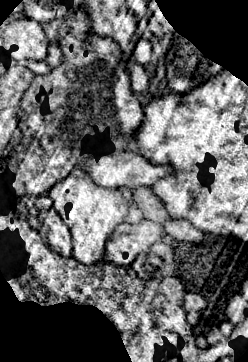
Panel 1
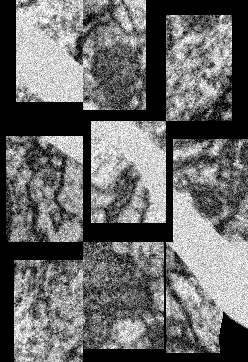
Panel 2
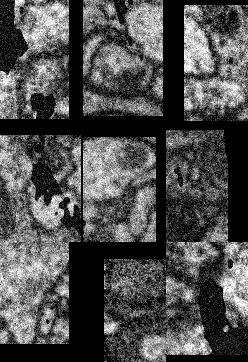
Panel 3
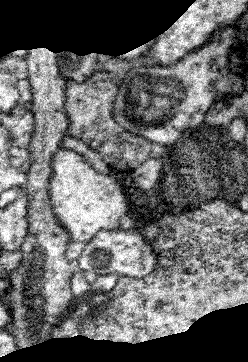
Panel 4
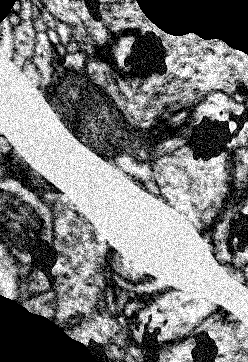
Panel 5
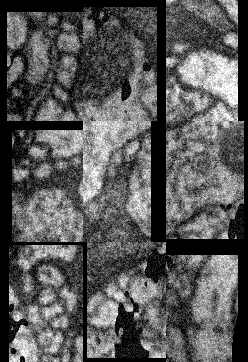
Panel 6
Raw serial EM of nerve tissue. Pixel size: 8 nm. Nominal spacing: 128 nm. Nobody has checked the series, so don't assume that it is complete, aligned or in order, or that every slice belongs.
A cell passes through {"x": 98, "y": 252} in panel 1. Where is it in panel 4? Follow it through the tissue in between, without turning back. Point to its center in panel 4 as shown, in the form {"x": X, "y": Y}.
{"x": 87, "y": 201}

